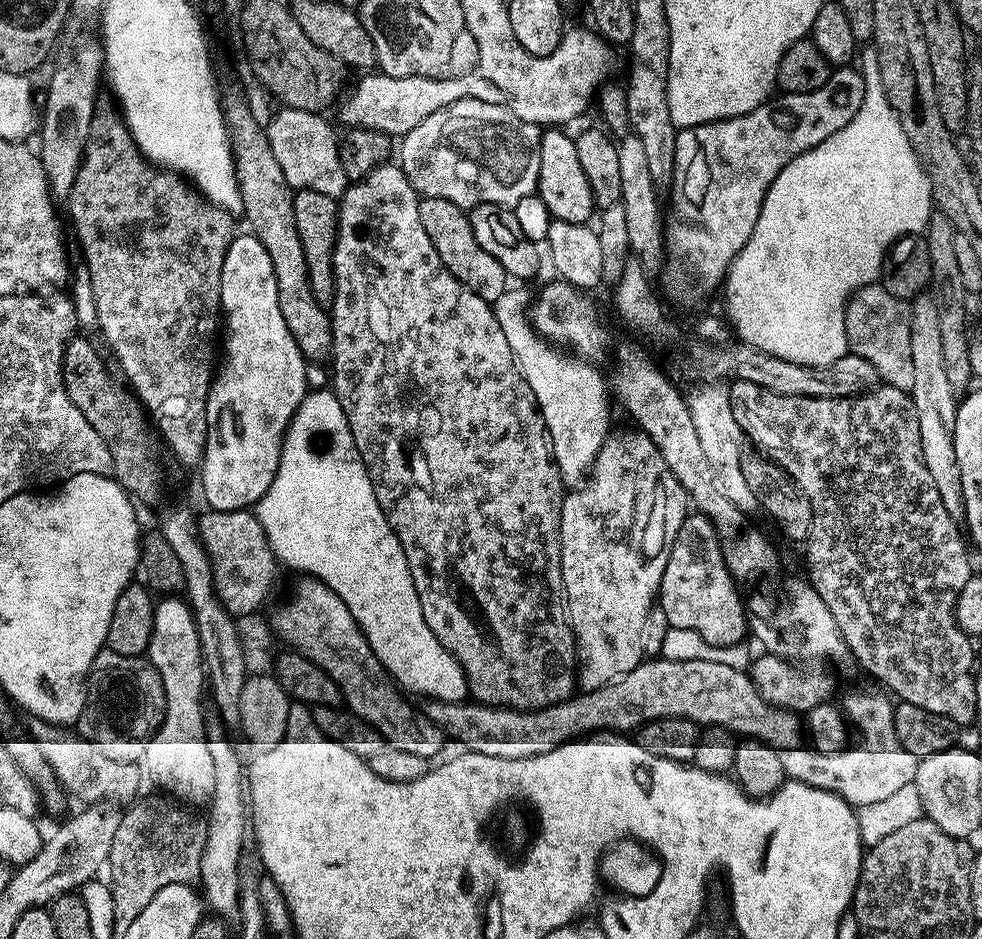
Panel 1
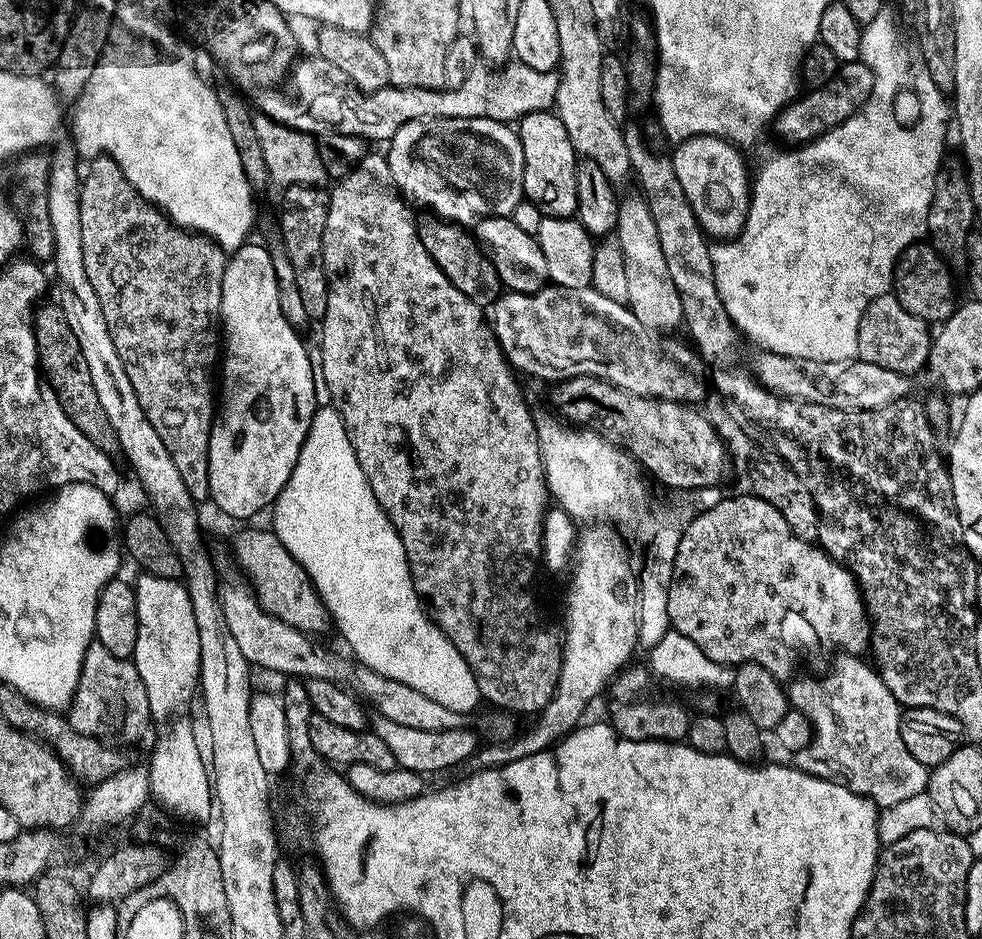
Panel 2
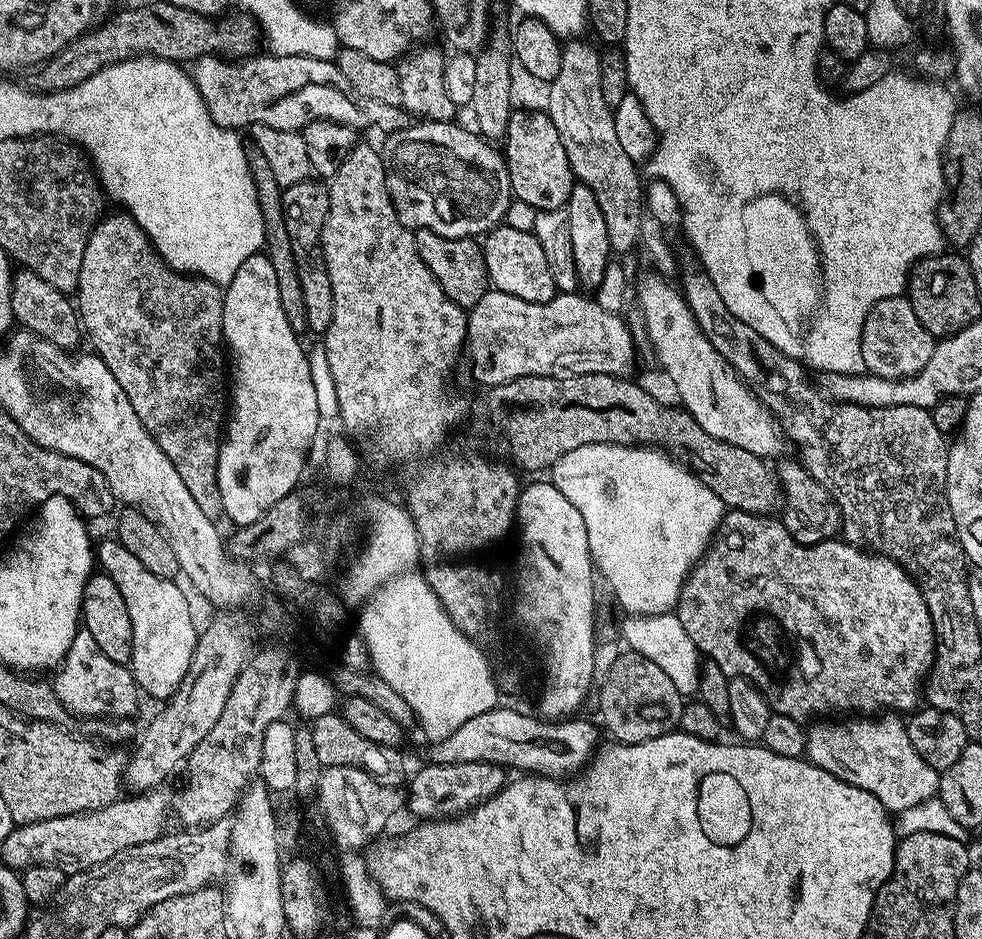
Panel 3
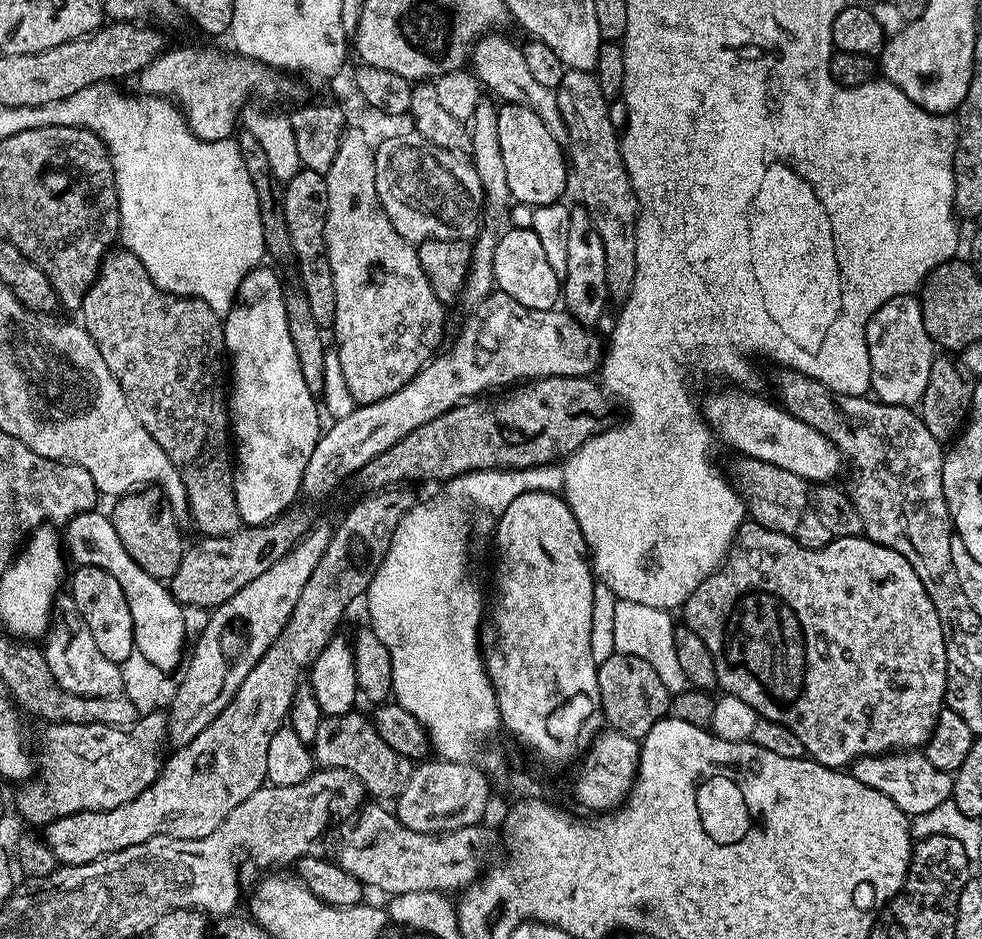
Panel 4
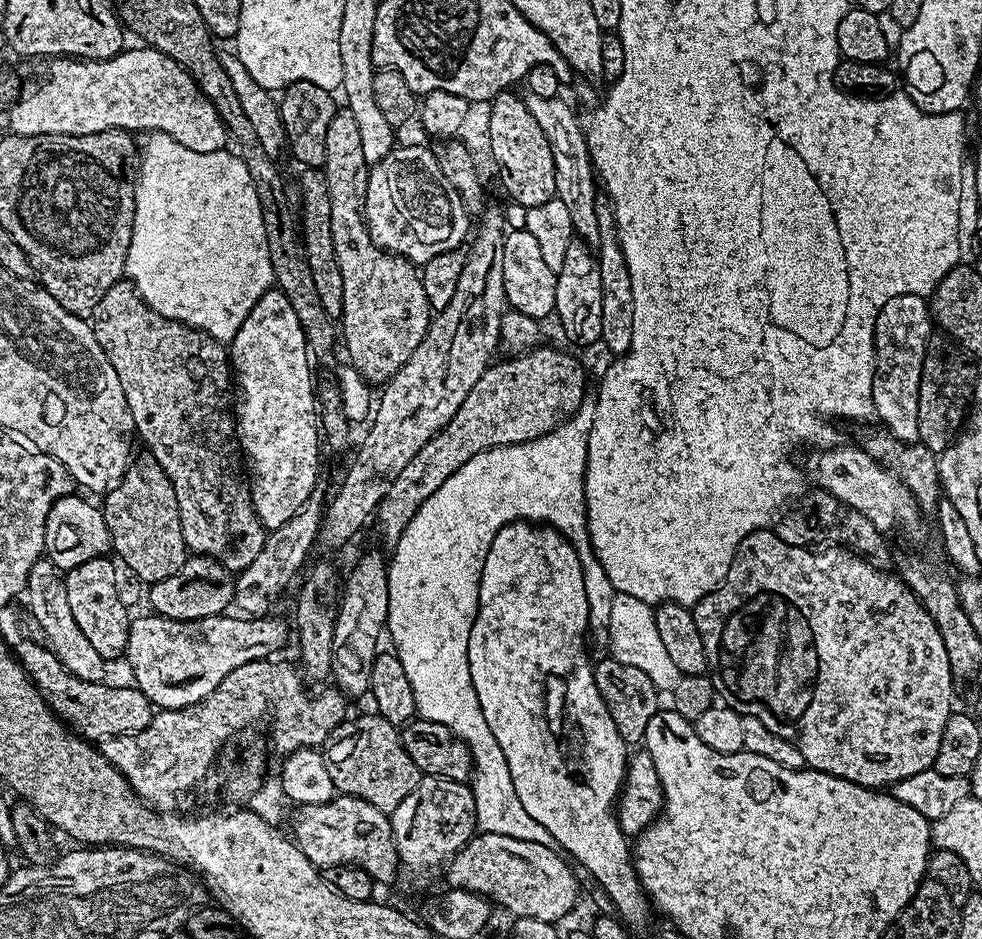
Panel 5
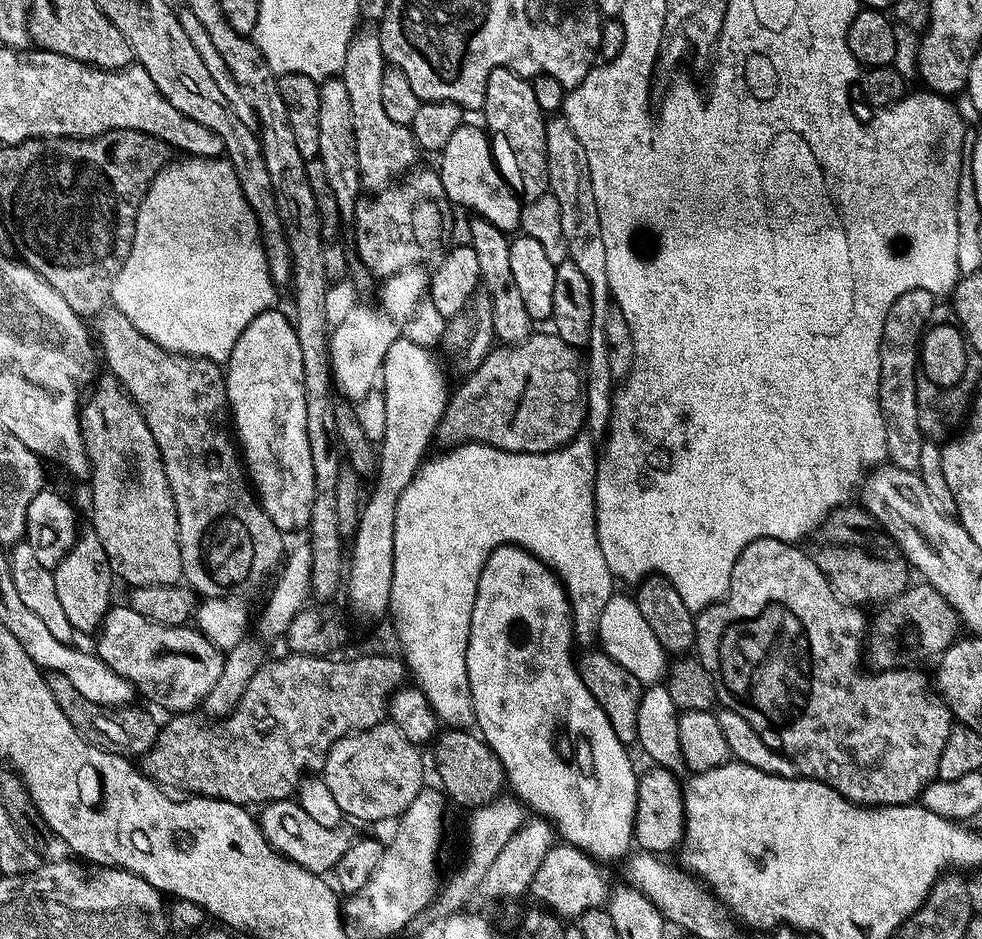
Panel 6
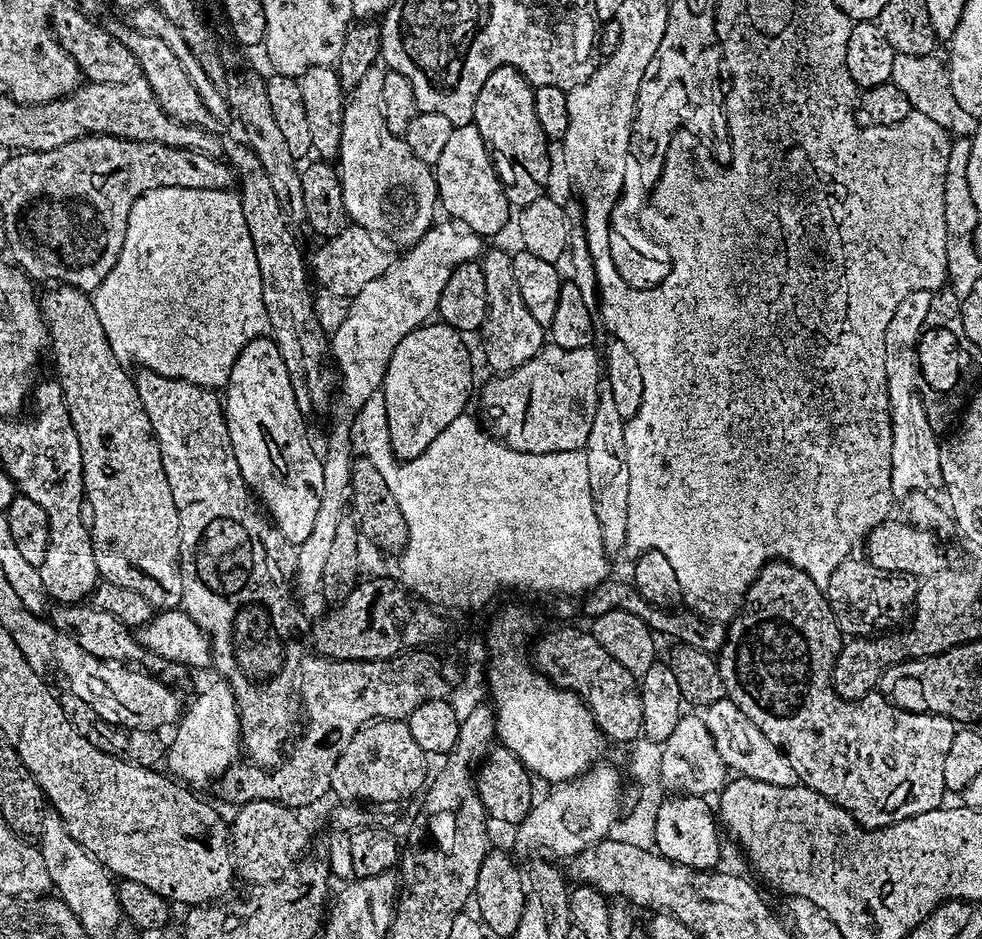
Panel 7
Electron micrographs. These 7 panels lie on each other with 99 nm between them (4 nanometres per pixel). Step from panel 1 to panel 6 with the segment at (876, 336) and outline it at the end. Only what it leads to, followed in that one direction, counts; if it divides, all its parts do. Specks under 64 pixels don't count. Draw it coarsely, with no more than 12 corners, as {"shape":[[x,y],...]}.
{"shape":[[910,290],[882,326],[887,463],[917,471],[920,337],[933,293]]}

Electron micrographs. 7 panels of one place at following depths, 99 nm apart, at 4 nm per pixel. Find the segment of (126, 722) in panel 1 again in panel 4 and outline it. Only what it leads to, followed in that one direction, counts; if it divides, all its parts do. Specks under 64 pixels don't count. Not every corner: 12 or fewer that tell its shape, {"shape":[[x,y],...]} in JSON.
{"shape":[[71,594],[57,595],[44,657],[62,690],[123,693]]}

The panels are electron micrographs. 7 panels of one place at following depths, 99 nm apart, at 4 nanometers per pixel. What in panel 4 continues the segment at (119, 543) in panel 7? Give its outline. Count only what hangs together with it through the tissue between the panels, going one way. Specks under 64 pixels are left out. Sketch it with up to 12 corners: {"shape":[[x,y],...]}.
{"shape":[[133,490],[110,509],[126,554],[171,581],[186,541],[156,490]]}

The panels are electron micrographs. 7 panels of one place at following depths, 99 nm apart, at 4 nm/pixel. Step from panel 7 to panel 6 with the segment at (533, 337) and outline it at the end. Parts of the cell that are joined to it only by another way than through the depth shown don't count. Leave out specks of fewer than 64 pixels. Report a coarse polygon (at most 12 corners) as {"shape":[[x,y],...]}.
{"shape":[[493,223],[468,224],[493,337],[520,344],[534,321],[511,273],[511,241]]}

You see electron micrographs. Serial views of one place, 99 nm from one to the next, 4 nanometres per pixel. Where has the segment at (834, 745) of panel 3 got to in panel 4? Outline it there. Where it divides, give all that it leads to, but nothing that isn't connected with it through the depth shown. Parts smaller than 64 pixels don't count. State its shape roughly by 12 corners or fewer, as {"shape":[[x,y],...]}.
{"shape":[[916,750],[863,756],[858,782],[909,818],[952,798],[953,773]]}

